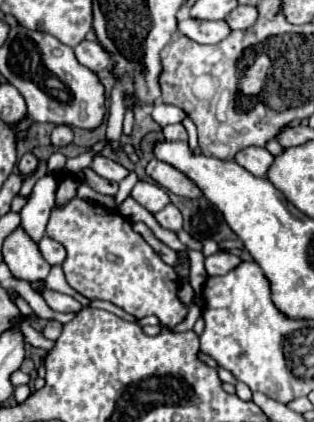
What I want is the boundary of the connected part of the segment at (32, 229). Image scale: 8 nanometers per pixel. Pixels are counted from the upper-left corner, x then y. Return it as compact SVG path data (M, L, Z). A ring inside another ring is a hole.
M43 176L41 182L35 182L31 194L27 196L27 204L19 212L23 230L35 242L45 236L45 226L49 222L53 206L57 204L55 202L55 192L57 192L55 178L53 176Z

